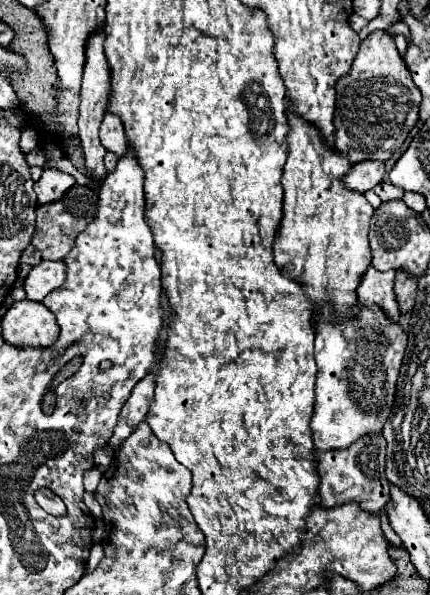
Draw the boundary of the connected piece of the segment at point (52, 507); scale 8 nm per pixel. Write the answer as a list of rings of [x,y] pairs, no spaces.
[[[41,488],[36,491],[35,499],[48,514],[54,514],[54,516],[66,514],[66,506],[62,504],[62,500],[48,488]]]

